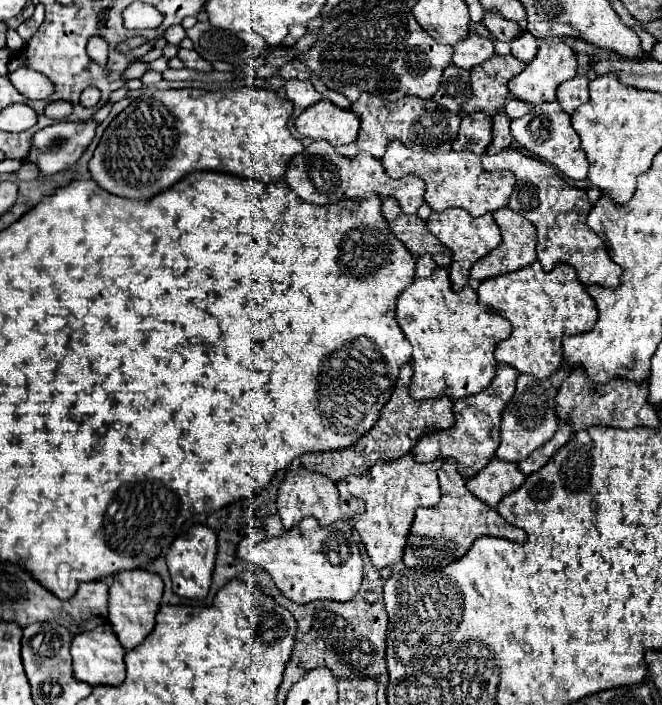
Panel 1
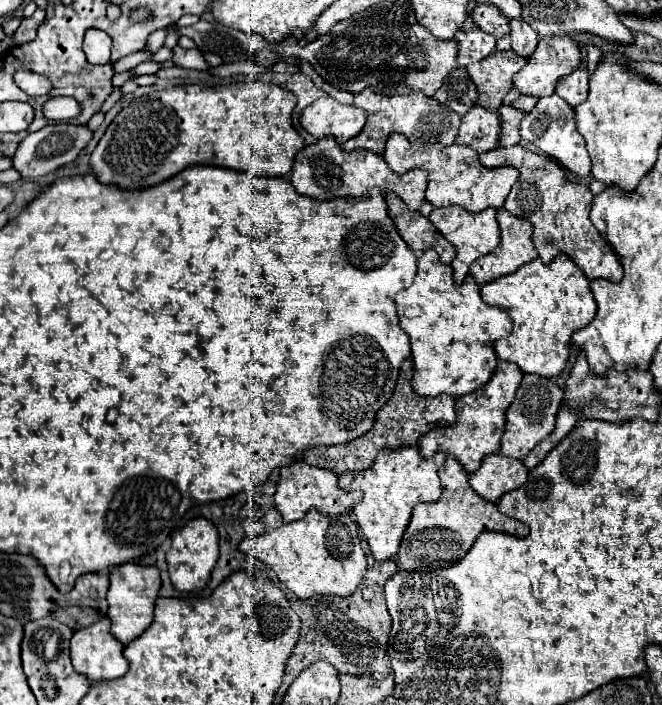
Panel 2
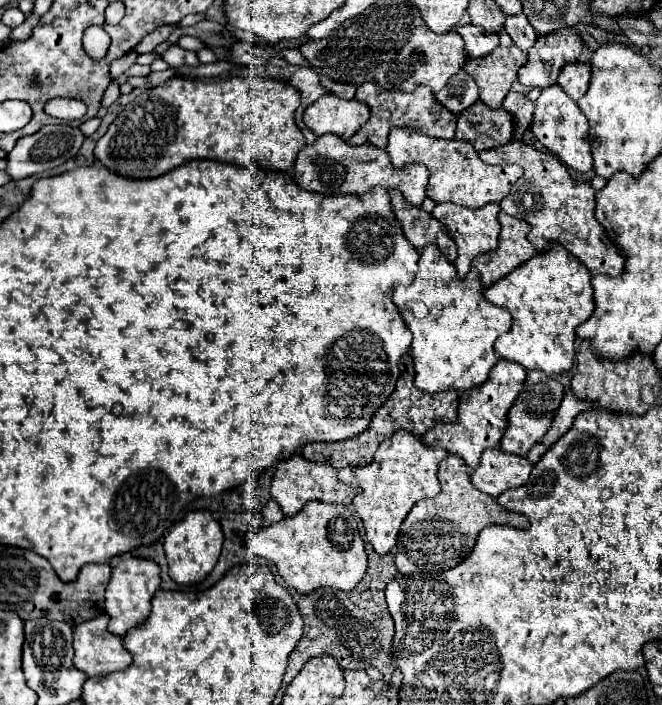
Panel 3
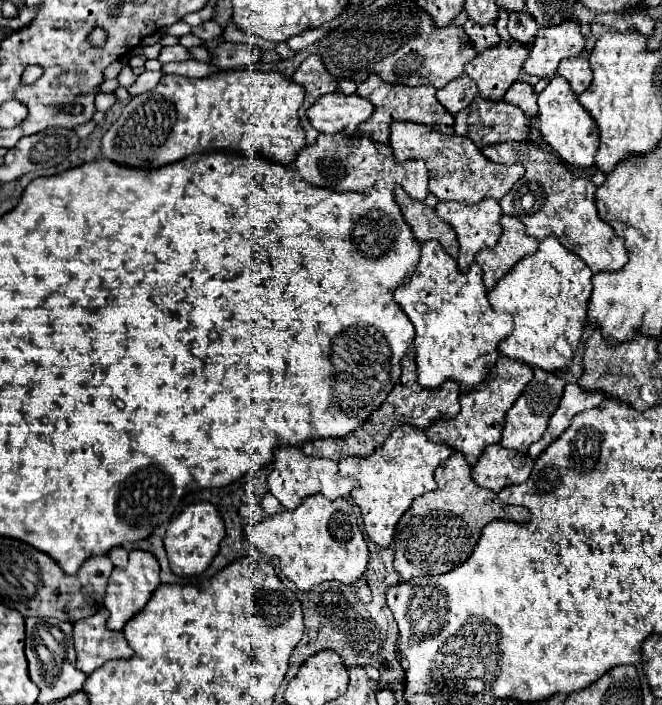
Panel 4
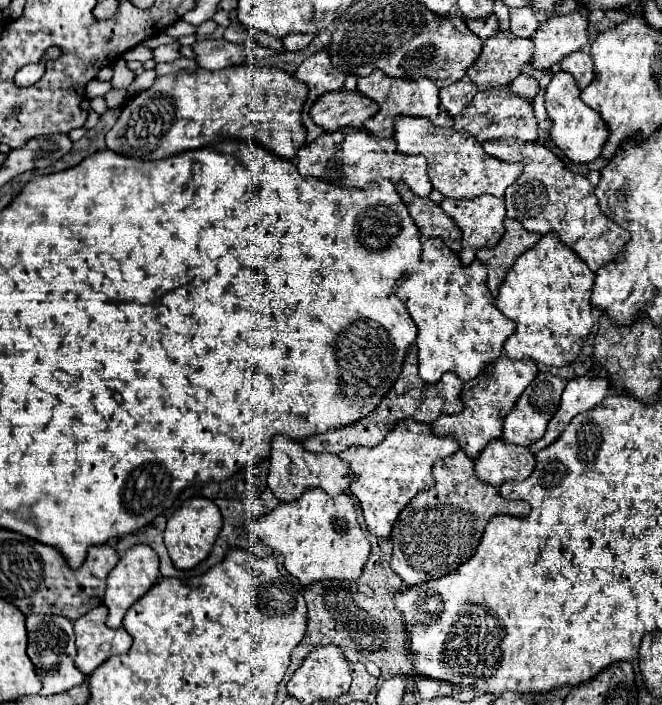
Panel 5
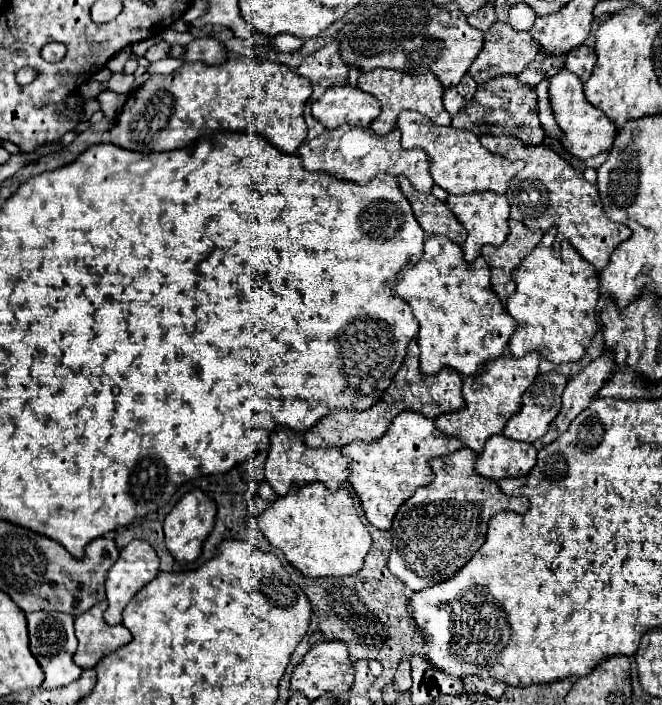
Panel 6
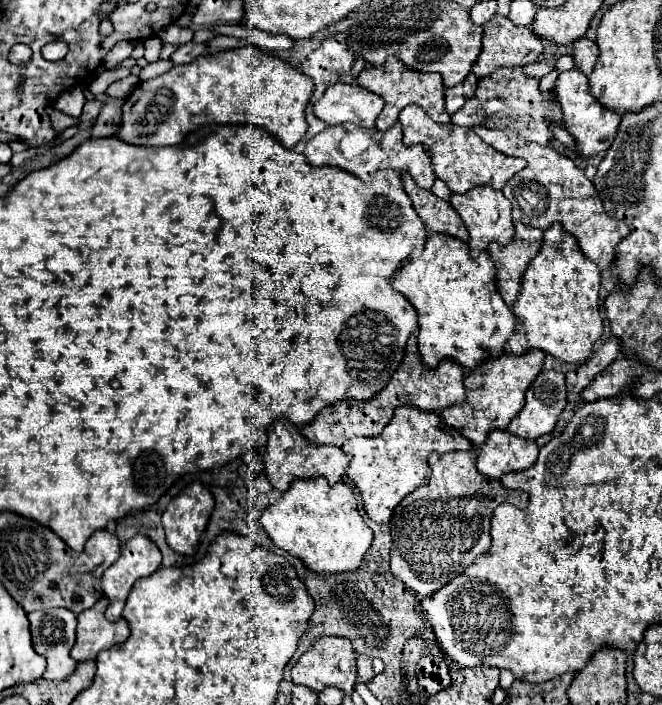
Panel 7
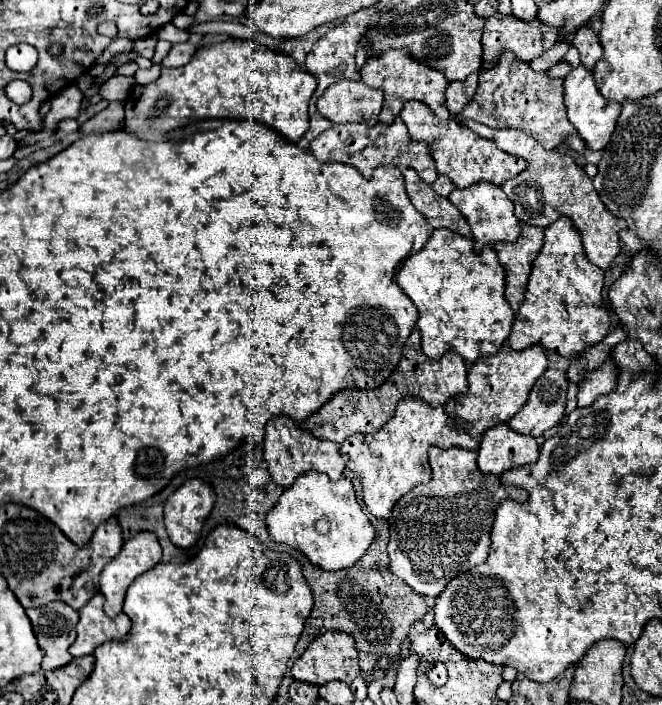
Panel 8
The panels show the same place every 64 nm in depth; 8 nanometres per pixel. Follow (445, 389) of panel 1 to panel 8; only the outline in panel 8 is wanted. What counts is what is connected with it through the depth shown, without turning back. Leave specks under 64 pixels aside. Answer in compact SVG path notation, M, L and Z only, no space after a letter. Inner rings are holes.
M432 230L424 248L400 266L396 284L418 308L420 318L416 326L422 336L422 352L432 360L452 350L460 354L468 366L472 366L480 356L496 354L502 342L506 342L506 338L510 336L514 312L508 302L504 302L504 270L490 246L476 254L472 240L460 238L460 234L452 234L450 230Z

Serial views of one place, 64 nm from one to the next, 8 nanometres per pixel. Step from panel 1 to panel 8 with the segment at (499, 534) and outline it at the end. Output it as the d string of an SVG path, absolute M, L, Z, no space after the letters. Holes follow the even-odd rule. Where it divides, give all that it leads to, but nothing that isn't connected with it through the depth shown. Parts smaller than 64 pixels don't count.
M432 448L428 452L430 458L430 468L432 468L432 480L428 484L414 486L400 502L396 502L392 510L392 518L388 520L390 524L390 544L388 544L388 554L390 554L390 570L404 580L414 592L426 596L426 598L436 598L446 584L464 572L464 568L472 568L480 562L486 560L490 552L490 530L494 522L494 510L502 500L514 500L514 502L526 502L528 492L520 488L510 488L500 482L498 476L490 476L478 470L476 458L478 454L474 450L462 450L462 448Z

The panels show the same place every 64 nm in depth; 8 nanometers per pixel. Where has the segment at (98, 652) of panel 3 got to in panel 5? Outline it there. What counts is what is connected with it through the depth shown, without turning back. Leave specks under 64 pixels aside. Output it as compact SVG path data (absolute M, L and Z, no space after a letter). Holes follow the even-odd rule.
M98 606L90 610L84 618L74 622L76 636L76 668L86 676L92 674L102 662L106 662L114 654L126 654L132 646L132 638L124 628L108 628L106 622L108 610L106 606Z

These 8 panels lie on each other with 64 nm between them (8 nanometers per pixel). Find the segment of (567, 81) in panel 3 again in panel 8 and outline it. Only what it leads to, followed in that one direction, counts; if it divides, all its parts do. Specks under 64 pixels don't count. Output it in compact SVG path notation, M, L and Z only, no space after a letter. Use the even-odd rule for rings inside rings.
M586 26L584 30L578 30L574 34L572 46L578 48L578 52L580 52L580 64L584 68L588 68L588 70L592 70L594 64L602 56L602 46L598 44L598 34L590 26Z

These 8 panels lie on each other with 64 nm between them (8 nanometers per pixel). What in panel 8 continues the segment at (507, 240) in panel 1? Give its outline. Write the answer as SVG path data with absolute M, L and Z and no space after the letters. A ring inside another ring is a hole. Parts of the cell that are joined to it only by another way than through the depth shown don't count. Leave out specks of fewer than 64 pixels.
M522 226L522 232L516 242L496 242L492 248L498 256L498 262L504 268L506 274L506 290L504 298L516 312L520 306L520 300L524 300L524 290L530 274L530 266L534 258L538 256L544 242L544 228L536 226Z

